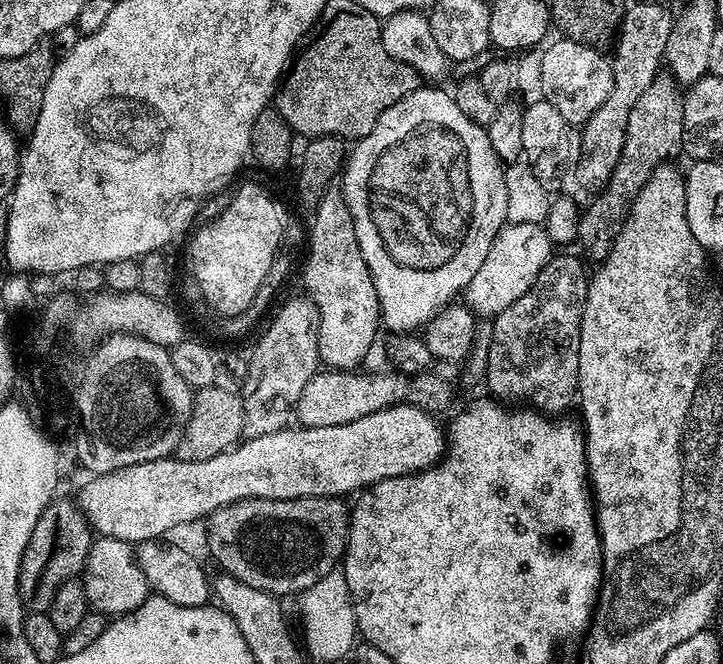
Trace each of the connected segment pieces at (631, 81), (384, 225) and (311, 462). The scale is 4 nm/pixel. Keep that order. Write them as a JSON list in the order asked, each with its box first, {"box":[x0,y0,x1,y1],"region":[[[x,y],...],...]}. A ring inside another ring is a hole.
[{"box":[575,4,674,194],"region":[[[636,4],[629,7],[620,22],[618,35],[615,37],[616,57],[611,57],[612,93],[606,102],[590,116],[579,133],[578,159],[575,161],[576,180],[591,194],[599,194],[610,182],[614,166],[622,155],[626,142],[626,126],[630,110],[635,102],[645,93],[650,82],[654,82],[657,73],[664,64],[666,42],[674,23],[673,13],[668,13],[660,4]]]},{"box":[342,86,507,334],"region":[[[440,86],[413,88],[401,100],[394,102],[394,106],[390,106],[380,115],[374,130],[370,130],[370,134],[366,134],[361,140],[355,141],[353,148],[356,149],[353,152],[351,149],[342,169],[342,180],[344,176],[342,195],[352,215],[358,246],[362,250],[362,258],[366,258],[366,266],[370,270],[374,290],[378,294],[383,327],[389,328],[388,332],[392,334],[415,333],[417,330],[423,329],[428,321],[433,320],[437,312],[447,309],[455,301],[452,299],[455,296],[457,299],[467,288],[469,282],[474,278],[474,274],[478,274],[482,262],[486,262],[486,254],[490,250],[494,238],[500,233],[501,228],[505,227],[507,221],[505,169],[490,144],[487,131],[462,114],[455,104],[455,98],[451,91],[443,92],[442,89],[436,87]]]},{"box":[78,402,446,546],"region":[[[403,402],[346,422],[345,425],[312,428],[289,426],[274,434],[245,439],[209,460],[181,460],[163,456],[154,462],[142,462],[117,472],[93,475],[92,481],[81,490],[78,500],[84,515],[88,517],[88,523],[101,537],[113,536],[133,546],[143,541],[159,541],[179,524],[203,521],[222,506],[230,506],[239,500],[293,500],[307,496],[344,498],[347,492],[359,493],[386,478],[425,472],[427,468],[440,463],[446,452],[446,432],[440,429],[435,418],[425,407]]]}]

